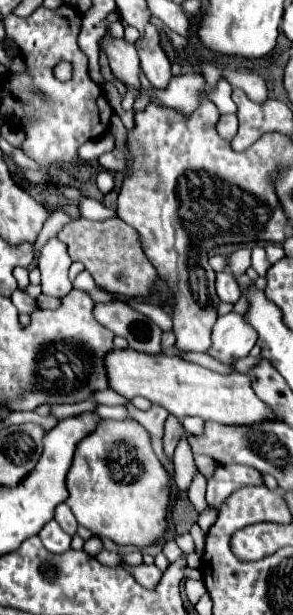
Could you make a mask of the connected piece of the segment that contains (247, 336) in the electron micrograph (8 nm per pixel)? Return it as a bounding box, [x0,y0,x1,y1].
[210,314,258,364]

